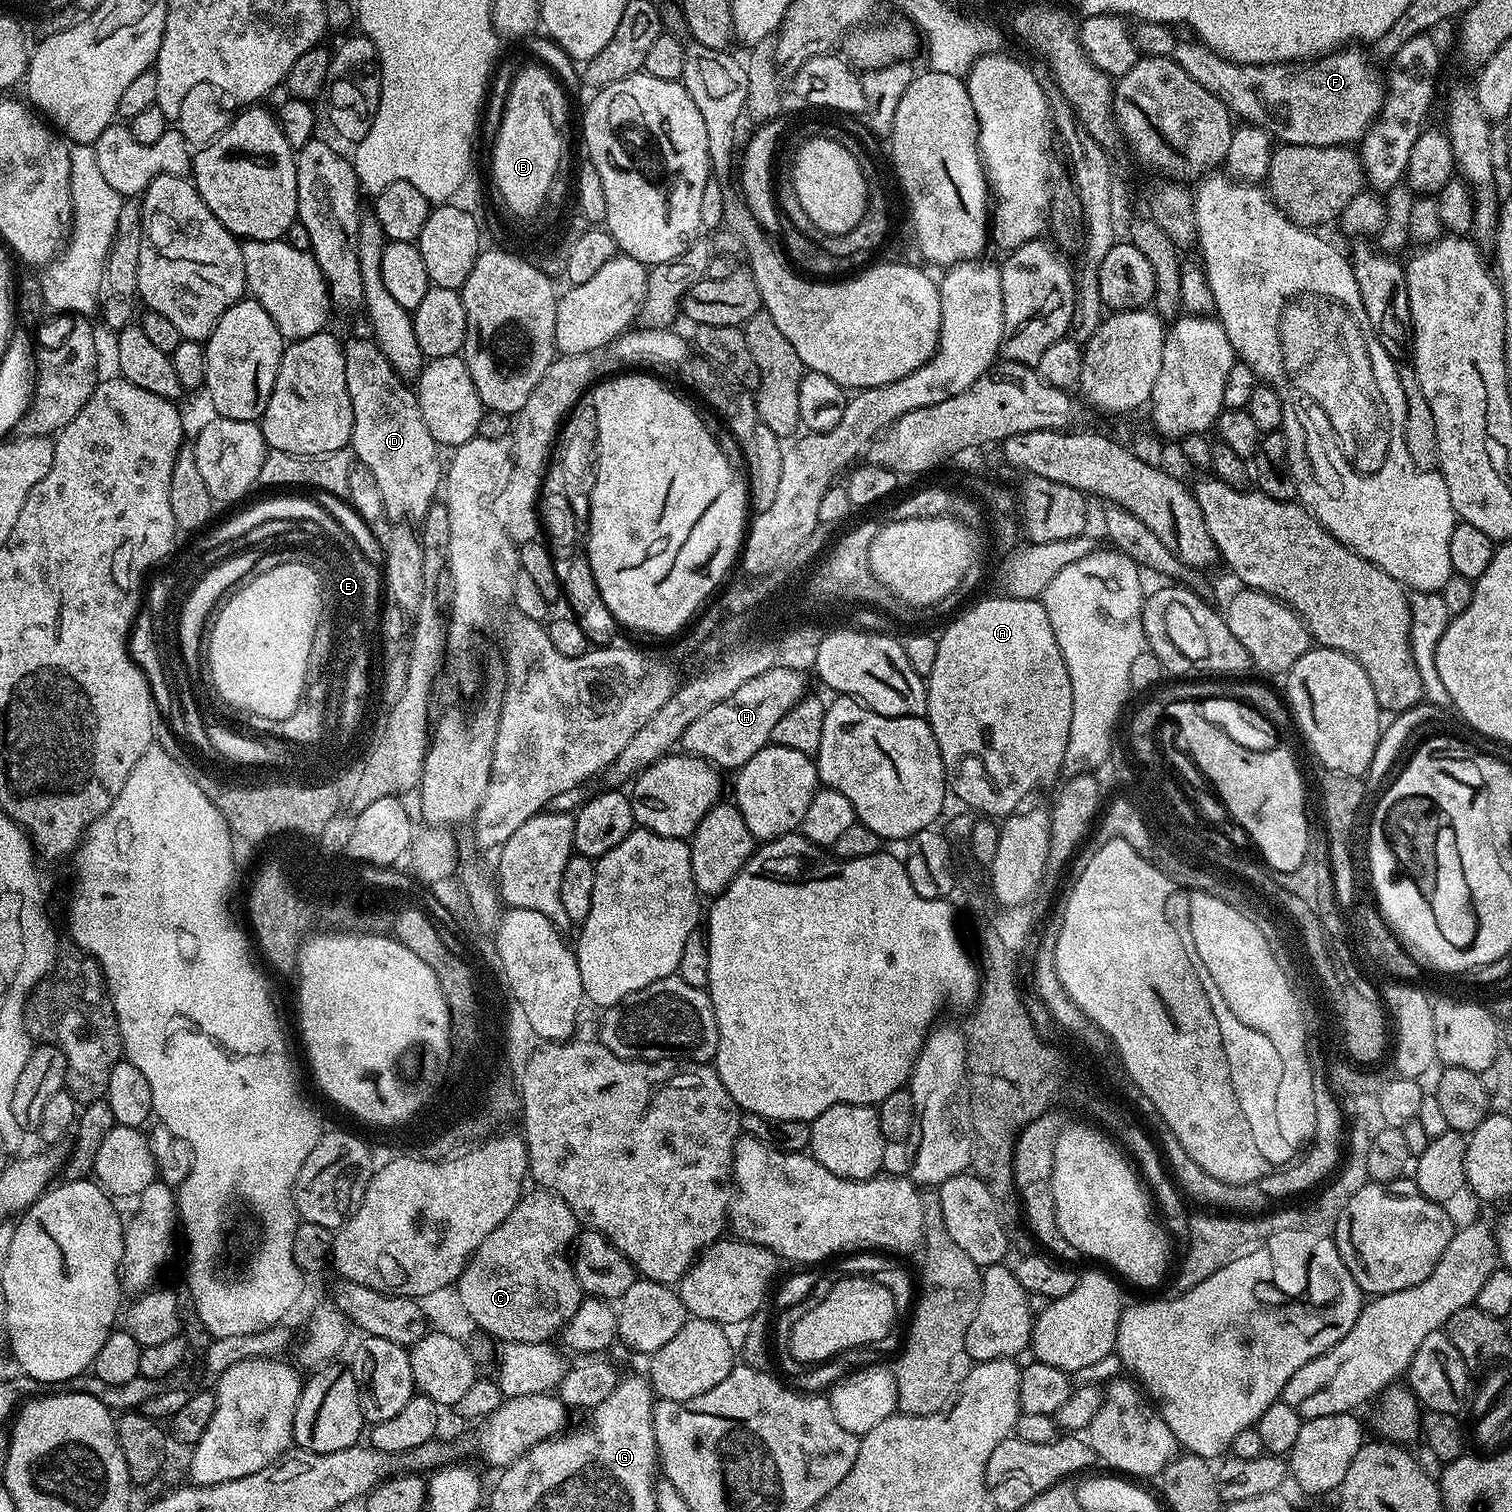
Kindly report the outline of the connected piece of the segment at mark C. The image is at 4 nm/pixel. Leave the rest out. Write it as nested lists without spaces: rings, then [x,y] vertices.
[[[525,1191],[514,1210],[510,1210],[504,1221],[490,1230],[490,1234],[486,1234],[469,1260],[468,1267],[454,1285],[456,1297],[475,1327],[480,1332],[497,1336],[500,1342],[542,1344],[551,1341],[551,1336],[555,1332],[557,1335],[574,1318],[582,1301],[582,1289],[570,1259],[570,1249],[578,1235],[576,1215],[553,1192],[535,1191]]]

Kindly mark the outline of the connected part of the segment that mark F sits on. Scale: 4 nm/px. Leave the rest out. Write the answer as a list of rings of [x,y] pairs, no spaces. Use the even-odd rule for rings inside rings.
[[[1140,22],[1135,25],[1134,37],[1136,46],[1143,55],[1146,56],[1170,56],[1177,64],[1186,69],[1194,78],[1194,82],[1198,82],[1198,86],[1206,86],[1206,90],[1210,90],[1212,94],[1218,97],[1221,102],[1228,107],[1229,112],[1233,117],[1242,119],[1241,121],[1249,122],[1251,125],[1259,125],[1261,128],[1270,133],[1277,141],[1285,144],[1297,144],[1298,146],[1334,146],[1339,144],[1341,146],[1352,146],[1357,143],[1367,132],[1368,128],[1376,117],[1380,115],[1380,108],[1384,105],[1384,98],[1386,95],[1386,80],[1380,72],[1363,56],[1360,52],[1355,52],[1352,46],[1344,46],[1335,52],[1329,52],[1327,56],[1321,56],[1313,59],[1311,62],[1293,62],[1290,64],[1236,64],[1233,60],[1227,60],[1219,56],[1212,48],[1206,47],[1204,44],[1192,40],[1179,40],[1175,36],[1173,29],[1167,24],[1149,24],[1147,22]]]

